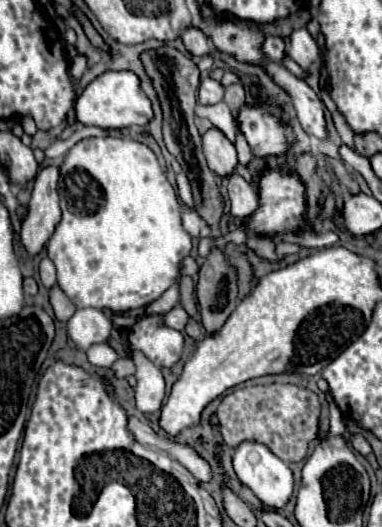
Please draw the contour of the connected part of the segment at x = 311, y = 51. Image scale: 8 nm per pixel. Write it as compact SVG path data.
M298 28L290 34L288 54L300 68L308 68L320 56L320 50L310 32L306 28Z

